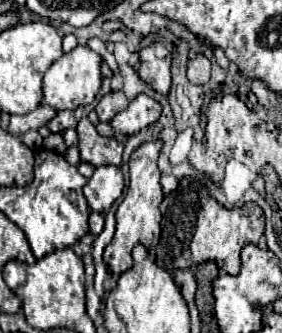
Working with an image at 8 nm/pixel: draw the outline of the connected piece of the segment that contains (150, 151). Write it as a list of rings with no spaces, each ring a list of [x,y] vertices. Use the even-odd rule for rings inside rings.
[[[150,140],[140,144],[130,156],[130,186],[124,194],[124,200],[116,212],[116,234],[112,242],[104,250],[104,262],[108,264],[112,274],[122,274],[132,268],[132,248],[136,244],[144,244],[152,248],[160,240],[160,202],[162,202],[162,186],[160,186],[160,170],[158,170],[158,154],[162,148],[162,140]]]

